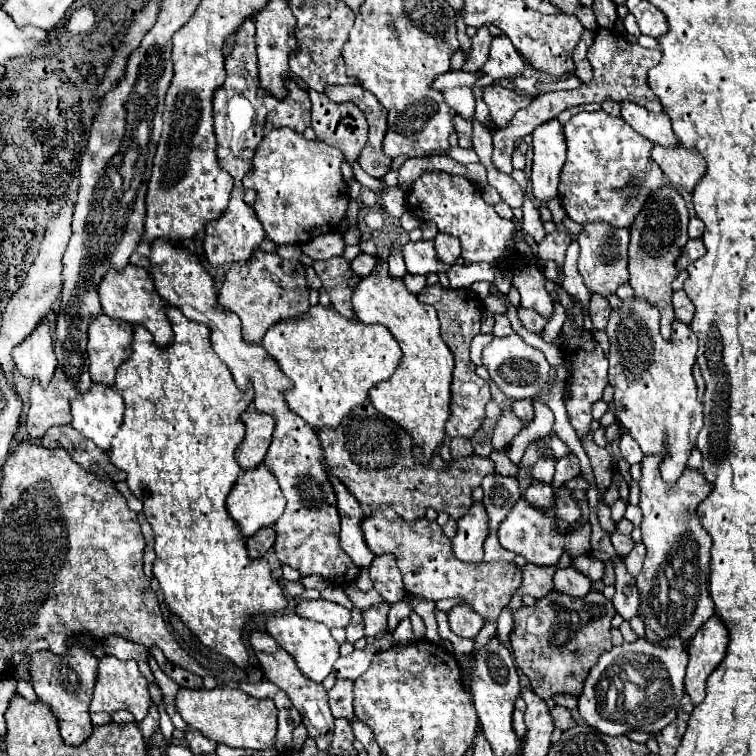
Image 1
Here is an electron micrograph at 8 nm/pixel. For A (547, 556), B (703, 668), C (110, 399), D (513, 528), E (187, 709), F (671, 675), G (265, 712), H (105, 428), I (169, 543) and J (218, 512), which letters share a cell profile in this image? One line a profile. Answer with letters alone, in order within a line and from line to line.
A D
B
C H
E G
F
I J

